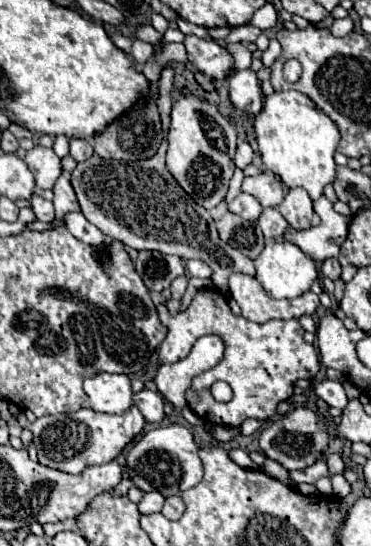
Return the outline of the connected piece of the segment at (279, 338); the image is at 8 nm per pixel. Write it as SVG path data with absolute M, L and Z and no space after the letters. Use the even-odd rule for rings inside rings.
M200 289L196 293L196 297L192 299L192 303L184 309L184 311L178 311L178 313L170 313L166 305L158 305L158 315L160 315L160 321L168 327L168 337L162 341L162 345L158 347L158 365L172 365L176 363L178 359L184 359L192 345L196 343L196 339L200 335L210 335L210 333L216 333L216 335L222 335L226 337L226 359L222 359L214 369L210 371L204 371L202 375L194 377L192 379L192 385L186 389L186 401L190 405L190 409L204 421L208 423L216 423L216 425L222 425L222 427L240 427L240 423L248 417L272 417L276 415L276 409L282 401L290 399L292 393L294 393L294 383L298 379L312 379L316 377L318 373L318 351L314 349L314 345L306 343L304 341L304 329L302 325L298 323L298 319L288 319L288 321L266 321L262 325L258 323L252 323L248 321L246 317L242 315L234 315L230 305L228 305L228 299L226 295L220 291L220 289ZM216 381L226 381L232 389L232 399L228 403L222 403L222 401L216 401L210 393L212 385Z

